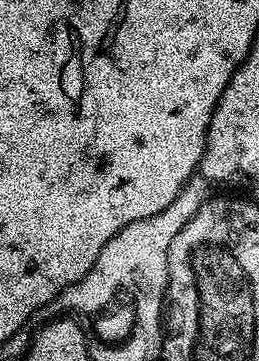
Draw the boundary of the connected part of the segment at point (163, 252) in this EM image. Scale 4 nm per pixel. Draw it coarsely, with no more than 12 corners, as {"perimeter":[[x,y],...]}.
{"perimeter":[[200,173],[155,219],[109,241],[97,267],[148,269],[169,284],[171,241],[211,198]]}

